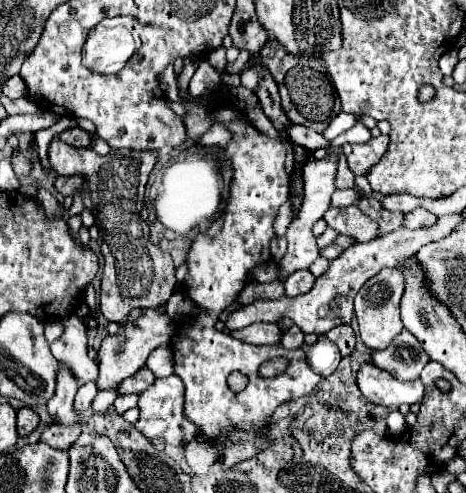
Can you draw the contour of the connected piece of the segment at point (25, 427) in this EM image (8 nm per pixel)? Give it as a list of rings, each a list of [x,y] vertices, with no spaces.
[[[19,408],[17,410],[17,432],[19,436],[29,436],[39,424],[39,416],[37,412],[33,412],[31,408]]]

